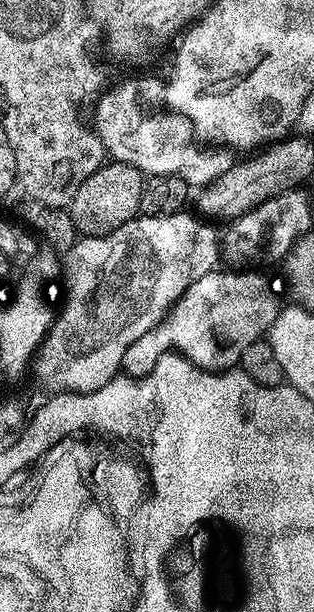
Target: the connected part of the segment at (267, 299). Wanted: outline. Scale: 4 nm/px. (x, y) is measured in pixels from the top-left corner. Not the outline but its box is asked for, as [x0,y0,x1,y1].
[150,269,278,373]

